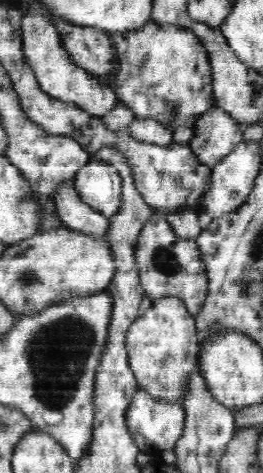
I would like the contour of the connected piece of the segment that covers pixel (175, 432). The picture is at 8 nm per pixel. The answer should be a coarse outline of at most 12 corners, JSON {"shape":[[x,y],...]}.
{"shape":[[133,396],[128,431],[145,453],[174,450],[186,422],[183,401]]}

